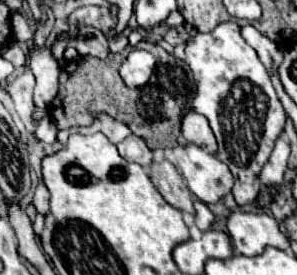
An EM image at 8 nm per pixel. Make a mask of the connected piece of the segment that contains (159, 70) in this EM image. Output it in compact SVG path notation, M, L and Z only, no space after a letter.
M142 40L138 48L148 50L156 56L156 78L146 84L146 88L128 90L120 76L118 68L126 52L110 52L104 60L84 56L80 60L72 60L62 68L60 74L60 96L64 108L64 120L60 126L90 126L92 124L92 110L102 110L118 122L124 122L134 134L144 136L146 144L154 148L170 148L180 136L180 122L182 116L188 112L190 96L192 96L192 72L186 62L174 58L158 44L150 44Z

